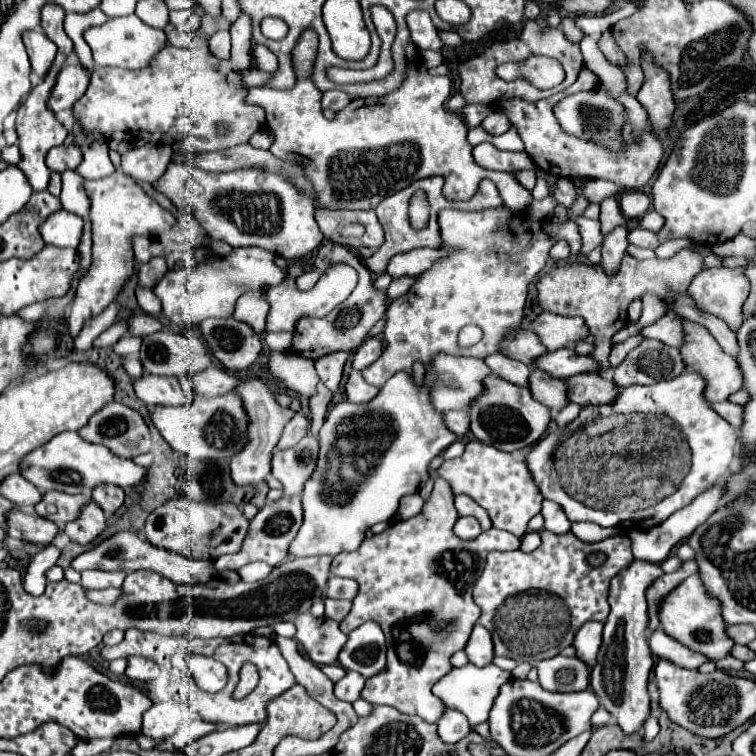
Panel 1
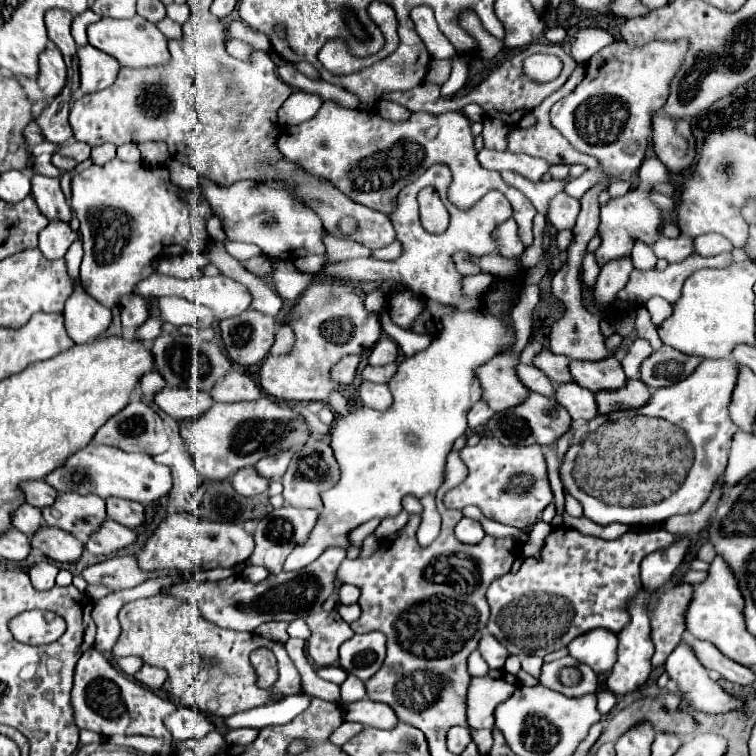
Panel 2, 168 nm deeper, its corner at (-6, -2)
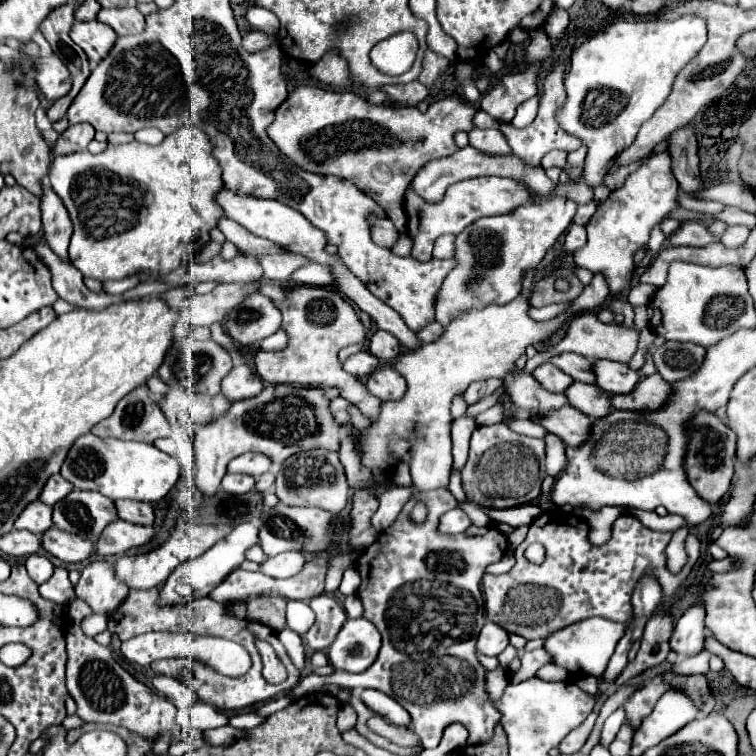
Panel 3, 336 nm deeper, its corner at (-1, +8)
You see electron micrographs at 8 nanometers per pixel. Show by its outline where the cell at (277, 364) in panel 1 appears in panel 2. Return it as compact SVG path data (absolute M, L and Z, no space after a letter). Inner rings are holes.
M332 393L328 399L328 405L338 413L338 415L346 415L348 413L348 401L344 395L340 393Z

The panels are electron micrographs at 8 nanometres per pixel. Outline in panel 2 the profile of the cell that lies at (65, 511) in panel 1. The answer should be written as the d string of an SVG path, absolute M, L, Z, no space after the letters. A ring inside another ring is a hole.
M60 493L52 507L42 509L46 525L64 529L86 541L92 531L106 519L104 499L96 495L68 495Z

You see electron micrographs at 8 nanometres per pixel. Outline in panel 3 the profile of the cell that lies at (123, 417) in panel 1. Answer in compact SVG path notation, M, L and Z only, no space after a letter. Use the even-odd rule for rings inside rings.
M137 387L127 397L123 397L113 415L99 421L91 433L97 437L153 443L159 437L169 437L171 427L161 409L149 399L147 387Z

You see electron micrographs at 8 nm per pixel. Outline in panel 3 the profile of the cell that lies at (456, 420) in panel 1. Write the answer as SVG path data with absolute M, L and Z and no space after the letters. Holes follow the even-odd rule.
M497 377L487 379L487 381L475 381L475 383L471 383L471 385L467 387L467 391L465 391L465 401L467 401L469 405L473 405L473 403L477 403L479 399L491 395L491 393L493 393L497 387L501 387L501 385L503 385L503 379L497 379Z

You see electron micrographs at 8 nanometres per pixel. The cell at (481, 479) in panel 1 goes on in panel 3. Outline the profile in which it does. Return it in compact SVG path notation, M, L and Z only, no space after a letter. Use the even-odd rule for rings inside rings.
M505 423L477 427L471 435L471 449L465 467L461 469L463 491L469 501L481 507L509 509L537 501L545 477L545 441L519 435Z

